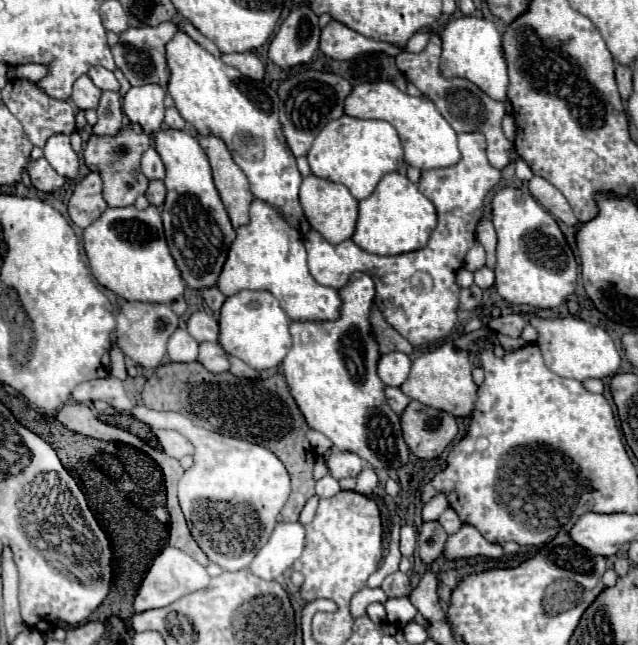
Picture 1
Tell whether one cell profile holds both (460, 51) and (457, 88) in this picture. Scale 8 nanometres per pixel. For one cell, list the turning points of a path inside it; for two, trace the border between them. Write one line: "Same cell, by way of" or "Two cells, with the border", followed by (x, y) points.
Two cells, with the border (439, 34), (442, 42), (440, 57), (442, 77), (446, 79), (456, 77), (468, 79), (468, 81), (474, 83), (476, 87), (479, 87), (485, 93)

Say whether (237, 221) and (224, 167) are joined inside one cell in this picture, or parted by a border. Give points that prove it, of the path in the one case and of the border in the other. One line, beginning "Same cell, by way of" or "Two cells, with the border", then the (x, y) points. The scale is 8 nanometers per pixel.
Same cell, by way of (235, 193)

